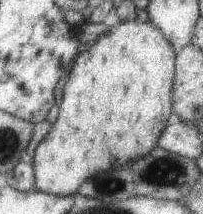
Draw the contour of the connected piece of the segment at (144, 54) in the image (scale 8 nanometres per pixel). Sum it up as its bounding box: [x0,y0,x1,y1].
[33,20,175,196]

